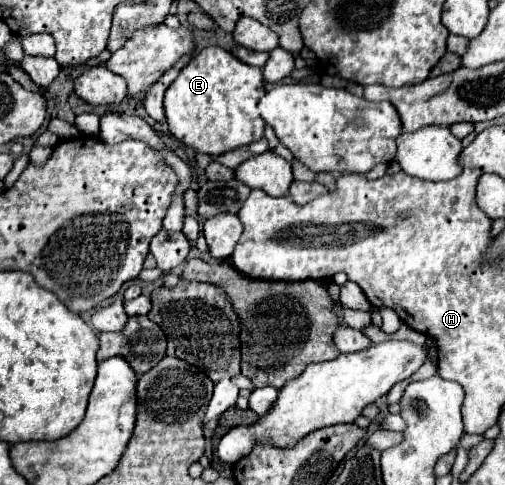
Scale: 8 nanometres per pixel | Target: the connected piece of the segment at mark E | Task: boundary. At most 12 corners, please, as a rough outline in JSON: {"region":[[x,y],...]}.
{"region":[[220,46],[166,90],[168,128],[220,156],[262,138],[260,68]]}

